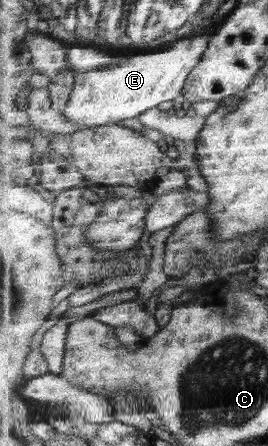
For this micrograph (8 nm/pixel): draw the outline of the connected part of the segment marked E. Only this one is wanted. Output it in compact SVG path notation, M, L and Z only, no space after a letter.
M216 29L205 31L179 40L165 50L120 59L117 64L105 70L75 70L75 87L63 113L66 121L69 125L79 124L82 128L116 124L130 118L139 118L143 112L158 108L162 102L181 96L191 72L201 62L215 32Z

